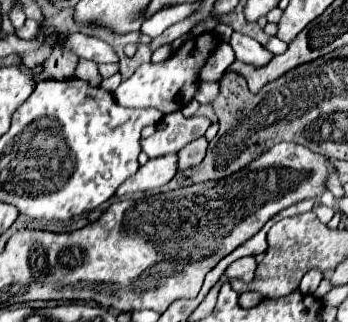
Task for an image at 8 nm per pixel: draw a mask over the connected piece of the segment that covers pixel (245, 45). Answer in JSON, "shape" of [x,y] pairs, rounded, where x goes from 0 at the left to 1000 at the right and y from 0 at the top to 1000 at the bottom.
{"shape":[[[667,102],[661,127],[655,127],[672,152],[672,171],[678,183],[701,189],[701,196],[718,196],[730,208],[747,208],[747,202],[764,202],[776,183],[782,183],[782,165],[764,158],[736,121],[713,115],[713,109],[695,109],[695,102]]]}

